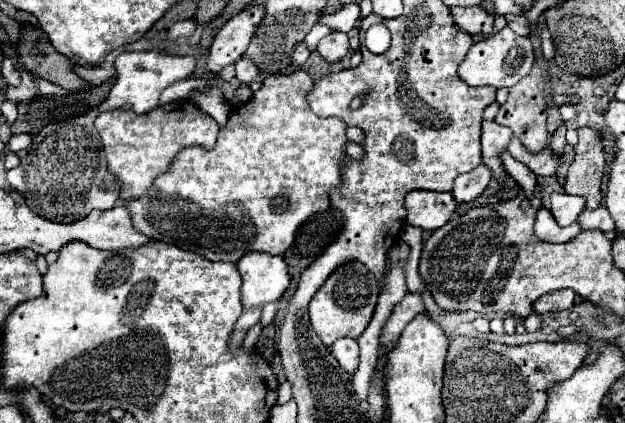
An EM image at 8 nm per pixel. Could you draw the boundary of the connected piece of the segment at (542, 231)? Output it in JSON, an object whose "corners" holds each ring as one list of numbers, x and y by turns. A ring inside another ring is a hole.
{"corners":[[540,209,538,217,536,217,536,225,534,225,536,237,540,237,542,241,550,241,550,243,566,243,572,241,582,229,580,225,568,225,568,227,560,227,552,213,548,209]]}

